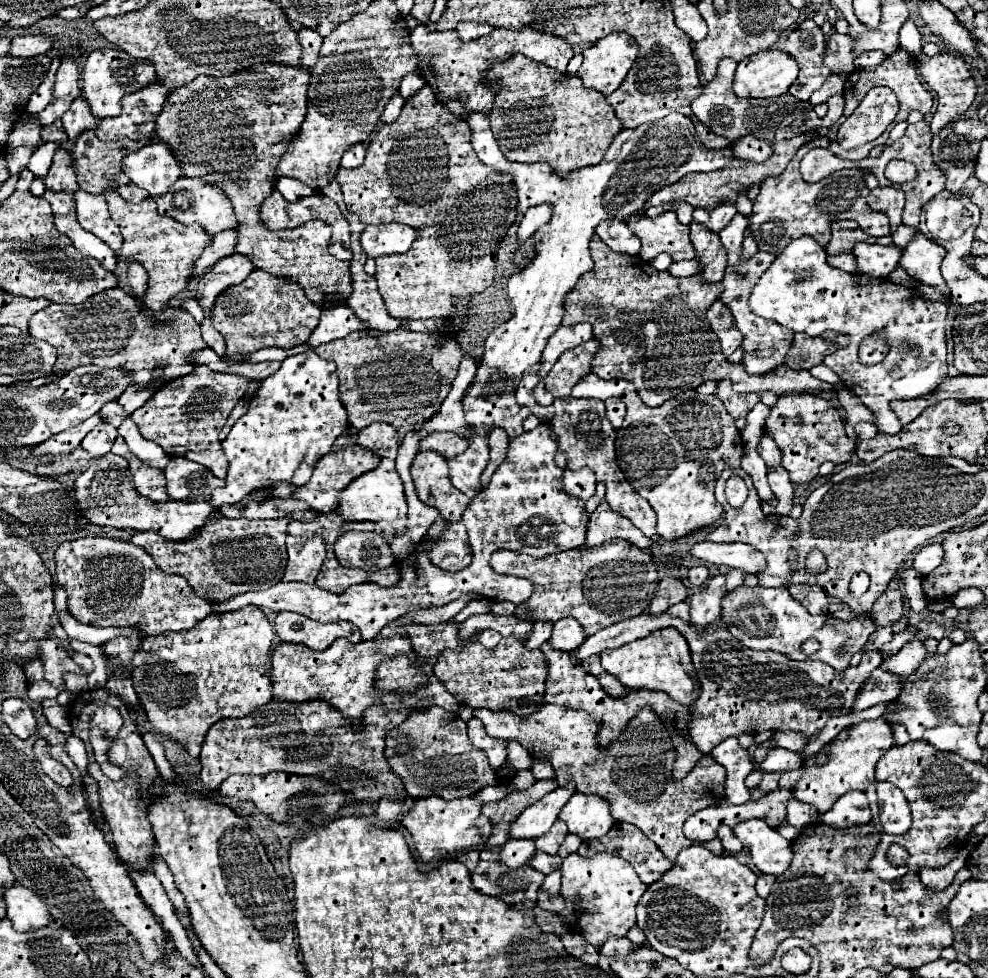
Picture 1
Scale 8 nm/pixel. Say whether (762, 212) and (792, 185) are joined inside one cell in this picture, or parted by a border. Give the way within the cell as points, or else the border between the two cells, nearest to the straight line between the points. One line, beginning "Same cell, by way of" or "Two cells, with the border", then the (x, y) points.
Same cell, by way of (779, 199)

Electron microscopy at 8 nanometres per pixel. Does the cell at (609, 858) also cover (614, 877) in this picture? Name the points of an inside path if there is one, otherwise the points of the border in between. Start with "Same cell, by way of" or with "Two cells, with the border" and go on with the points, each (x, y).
Same cell, by way of (613, 868)

